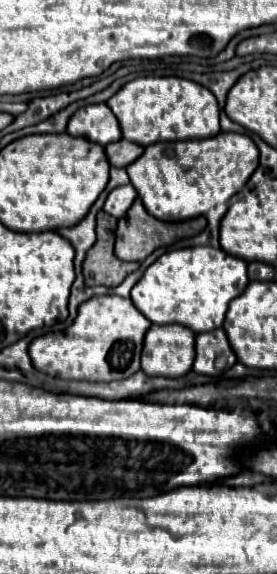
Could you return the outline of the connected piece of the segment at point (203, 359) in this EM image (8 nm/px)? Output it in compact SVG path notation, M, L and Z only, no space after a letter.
M214 329L214 333L196 335L196 359L192 371L202 375L218 377L236 363L236 355L230 349L224 329Z

